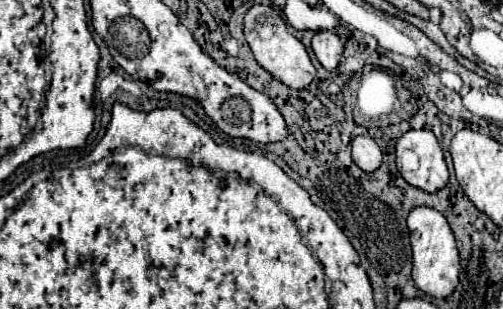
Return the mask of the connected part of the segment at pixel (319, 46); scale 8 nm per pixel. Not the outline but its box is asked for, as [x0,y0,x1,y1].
[312,31,344,71]

